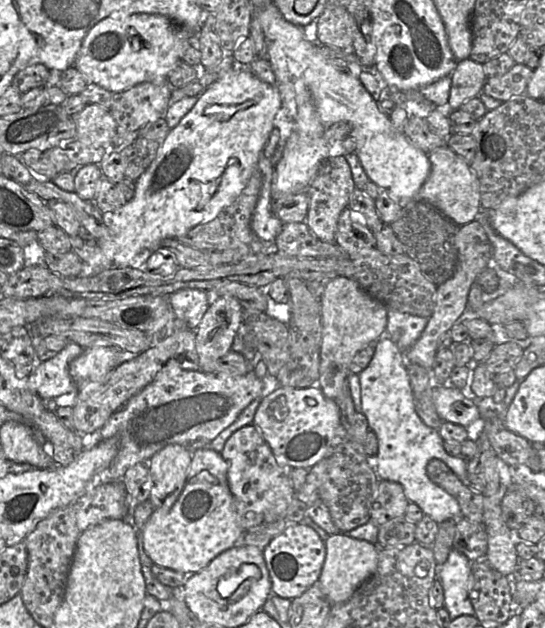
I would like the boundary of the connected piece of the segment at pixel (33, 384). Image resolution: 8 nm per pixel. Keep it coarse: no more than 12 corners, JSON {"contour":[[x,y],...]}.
{"contour":[[69,341],[27,377],[28,389],[58,406],[76,403],[70,363],[83,347]]}

